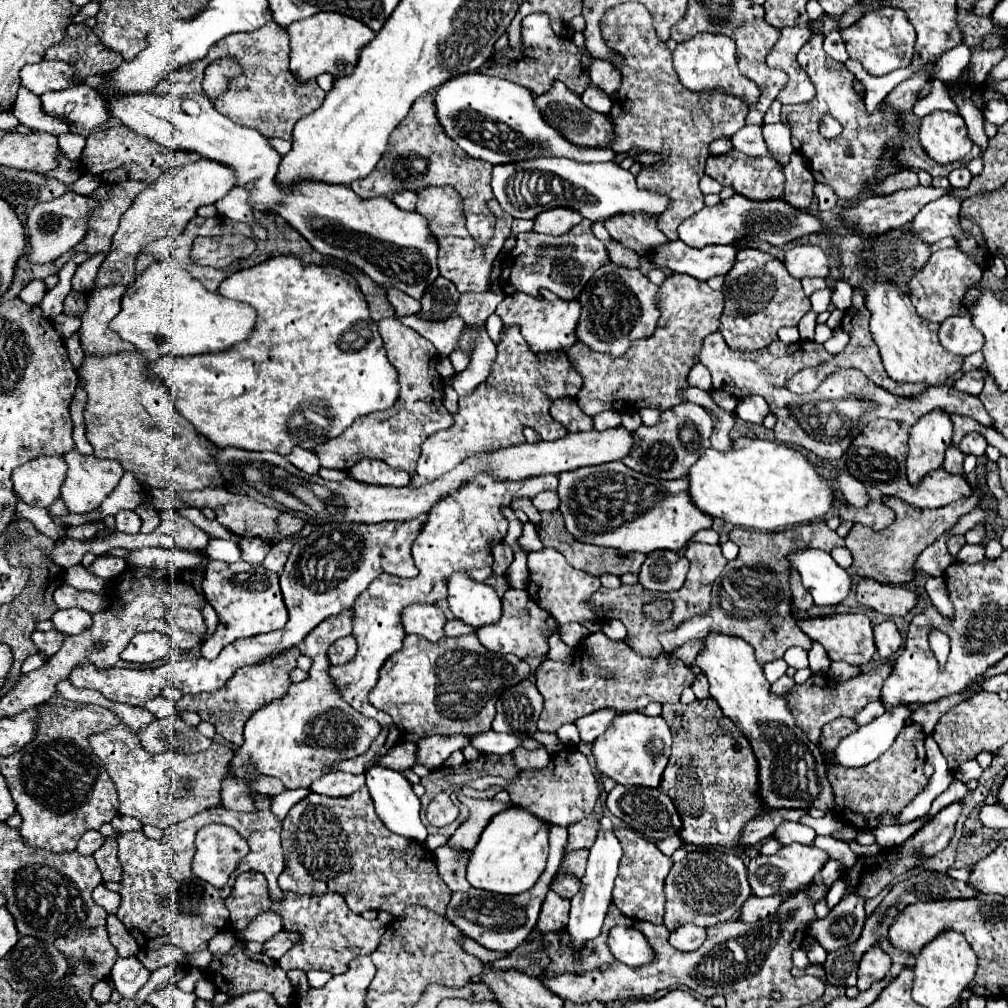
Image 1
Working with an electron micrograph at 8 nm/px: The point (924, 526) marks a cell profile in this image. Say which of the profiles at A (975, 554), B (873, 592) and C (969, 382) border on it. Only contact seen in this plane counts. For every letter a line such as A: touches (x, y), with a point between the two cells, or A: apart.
A: apart
B: touches (881, 582)
C: apart

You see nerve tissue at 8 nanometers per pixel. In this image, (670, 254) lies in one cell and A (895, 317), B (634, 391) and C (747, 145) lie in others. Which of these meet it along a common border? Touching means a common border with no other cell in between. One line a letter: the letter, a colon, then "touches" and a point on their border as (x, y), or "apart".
A: apart
B: touches (688, 276)
C: apart

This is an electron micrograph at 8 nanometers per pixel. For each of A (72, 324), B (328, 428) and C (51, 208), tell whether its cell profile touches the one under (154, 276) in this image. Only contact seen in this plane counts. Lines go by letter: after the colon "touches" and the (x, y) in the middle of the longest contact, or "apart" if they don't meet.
A: apart
B: touches (224, 349)
C: apart

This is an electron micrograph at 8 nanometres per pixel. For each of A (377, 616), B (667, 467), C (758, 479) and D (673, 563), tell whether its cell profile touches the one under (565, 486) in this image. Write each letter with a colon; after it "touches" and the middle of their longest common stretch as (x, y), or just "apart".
A: touches (556, 482)
B: touches (649, 475)
C: touches (692, 503)
D: touches (661, 550)

